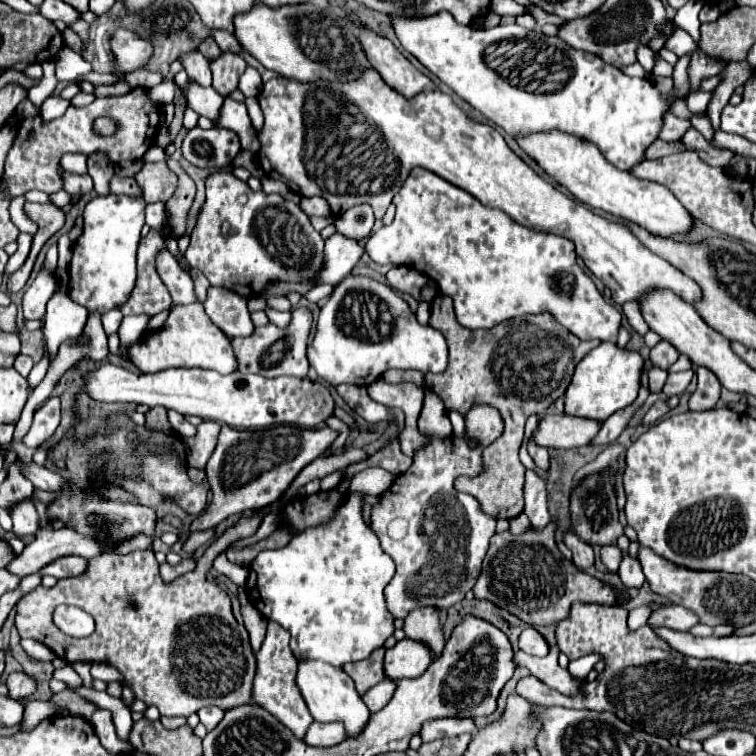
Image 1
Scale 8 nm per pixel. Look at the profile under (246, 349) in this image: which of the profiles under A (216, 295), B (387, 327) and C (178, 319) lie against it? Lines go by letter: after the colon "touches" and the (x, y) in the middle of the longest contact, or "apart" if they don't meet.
A: touches (245, 336)
B: touches (307, 358)
C: touches (233, 354)

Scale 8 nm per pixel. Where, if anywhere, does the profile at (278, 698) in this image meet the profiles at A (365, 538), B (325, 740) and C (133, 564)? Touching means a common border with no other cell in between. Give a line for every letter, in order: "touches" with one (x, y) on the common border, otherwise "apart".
A: touches (289, 634)
B: touches (308, 728)
C: touches (254, 676)

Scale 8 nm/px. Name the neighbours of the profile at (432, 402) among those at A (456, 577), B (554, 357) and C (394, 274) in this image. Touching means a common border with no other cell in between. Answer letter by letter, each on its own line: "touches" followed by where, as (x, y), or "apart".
A: touches (438, 435)
B: touches (439, 398)
C: apart

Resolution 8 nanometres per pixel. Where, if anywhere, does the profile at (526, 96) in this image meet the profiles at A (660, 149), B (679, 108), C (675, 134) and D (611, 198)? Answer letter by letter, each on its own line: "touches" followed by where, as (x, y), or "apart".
A: touches (649, 147)
B: touches (673, 102)
C: touches (664, 124)
D: touches (585, 140)

